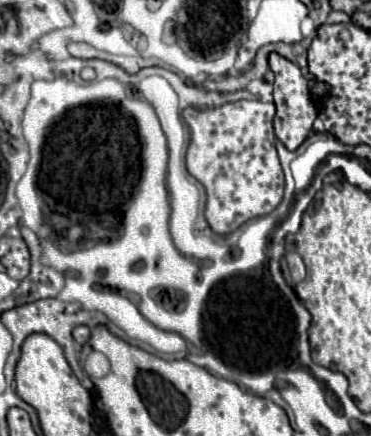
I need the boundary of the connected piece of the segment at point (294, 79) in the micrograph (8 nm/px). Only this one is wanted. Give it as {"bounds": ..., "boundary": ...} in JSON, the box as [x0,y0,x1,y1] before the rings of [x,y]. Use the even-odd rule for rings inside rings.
{"bounds":[269,54,321,150],"boundary":[[[271,54],[269,66],[275,74],[275,82],[273,82],[273,100],[275,100],[275,106],[277,106],[275,136],[285,144],[287,150],[297,150],[305,142],[305,138],[311,134],[311,126],[313,126],[315,118],[319,116],[321,102],[311,98],[309,82],[303,78],[297,64],[289,62],[287,58],[283,58],[279,54]]]}

